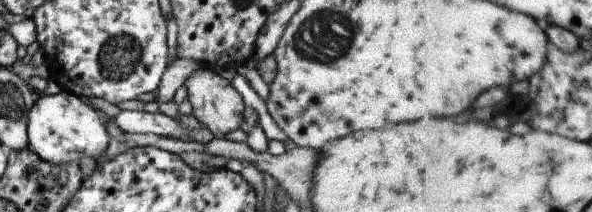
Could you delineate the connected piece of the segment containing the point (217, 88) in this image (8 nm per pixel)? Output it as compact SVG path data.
M195 69L186 78L183 85L187 90L187 99L191 107L192 116L202 125L209 129L213 137L223 137L235 129L239 129L243 121L243 107L245 106L239 92L232 87L230 81L223 79L215 71L209 69Z

